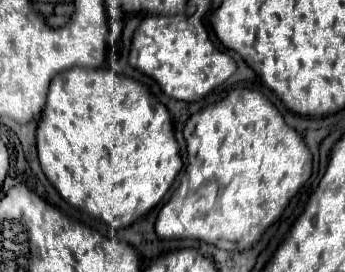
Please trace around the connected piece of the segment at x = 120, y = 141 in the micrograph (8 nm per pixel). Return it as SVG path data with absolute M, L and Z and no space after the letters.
M69 68L69 70L63 70L63 74L57 74L51 80L49 94L47 94L47 104L43 108L43 114L41 114L41 120L39 120L39 128L37 128L37 154L39 154L39 164L41 164L43 172L45 172L45 176L57 188L57 192L61 194L63 200L67 200L75 208L81 208L89 216L103 218L105 222L115 224L115 228L127 228L137 218L145 216L151 208L155 208L161 202L161 198L167 194L167 190L171 188L171 184L177 178L177 172L183 166L169 110L157 98L153 98L151 92L141 82L137 82L133 78L117 76L109 68Z

